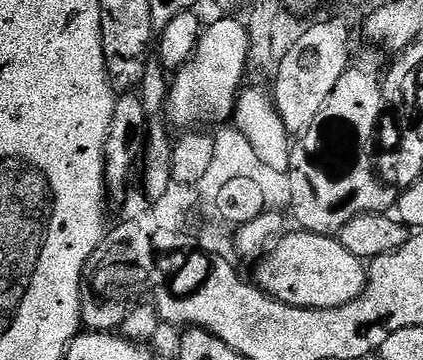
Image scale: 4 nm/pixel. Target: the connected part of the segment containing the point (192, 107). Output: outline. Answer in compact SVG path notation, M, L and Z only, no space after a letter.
M219 19L216 23L211 24L208 22L203 34L199 36L195 55L185 66L174 72L173 78L170 80L165 108L165 115L170 126L172 128L180 127L183 133L187 133L192 129L211 129L207 127L215 129L220 125L230 124L235 114L235 108L239 104L240 92L245 86L243 75L248 74L247 52L249 49L248 28L242 22L239 24L235 19Z

